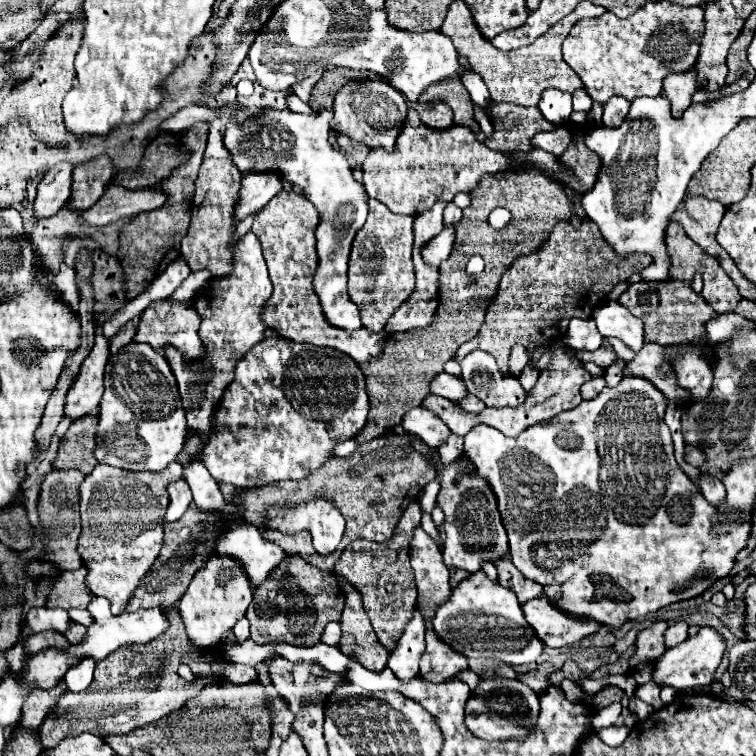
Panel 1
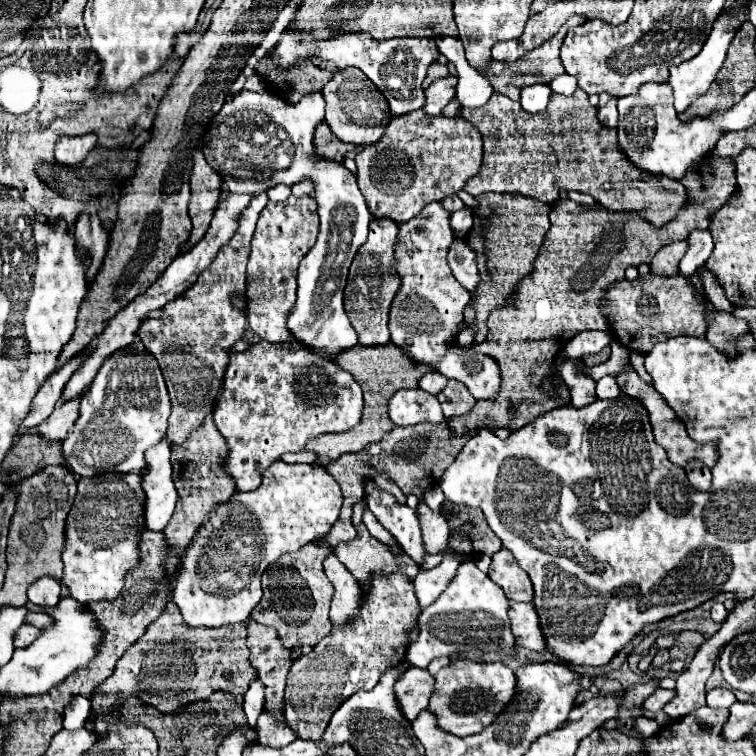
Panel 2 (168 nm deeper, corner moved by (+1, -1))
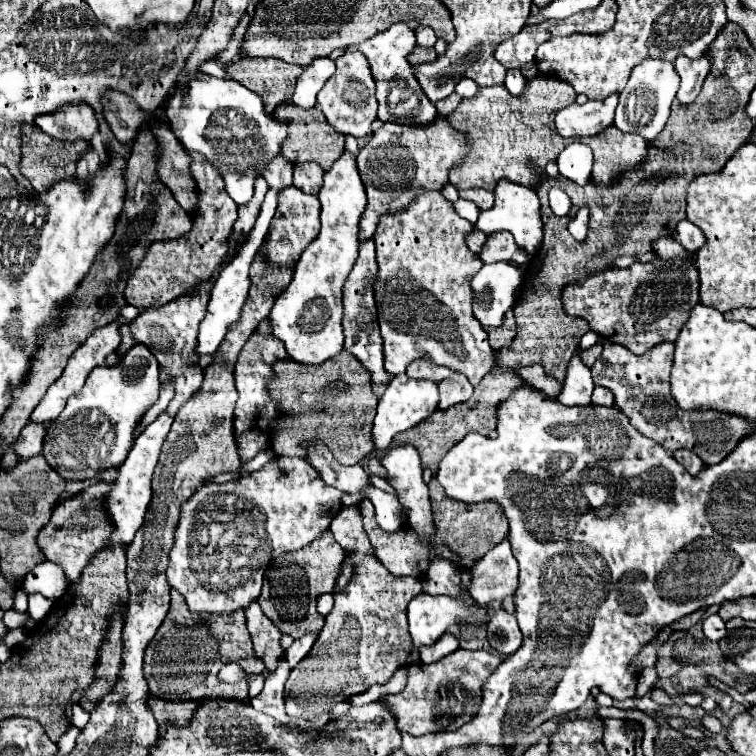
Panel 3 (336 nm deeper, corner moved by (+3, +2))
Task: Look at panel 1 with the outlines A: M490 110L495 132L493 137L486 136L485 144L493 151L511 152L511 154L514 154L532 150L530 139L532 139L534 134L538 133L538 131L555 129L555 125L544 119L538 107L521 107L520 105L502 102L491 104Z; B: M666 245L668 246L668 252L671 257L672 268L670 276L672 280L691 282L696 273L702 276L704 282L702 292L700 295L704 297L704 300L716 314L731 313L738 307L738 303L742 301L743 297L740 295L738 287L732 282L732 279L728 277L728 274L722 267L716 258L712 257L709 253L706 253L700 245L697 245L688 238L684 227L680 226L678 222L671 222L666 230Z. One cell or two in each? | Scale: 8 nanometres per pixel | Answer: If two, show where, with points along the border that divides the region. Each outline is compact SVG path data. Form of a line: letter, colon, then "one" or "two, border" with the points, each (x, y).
A: one
B: one

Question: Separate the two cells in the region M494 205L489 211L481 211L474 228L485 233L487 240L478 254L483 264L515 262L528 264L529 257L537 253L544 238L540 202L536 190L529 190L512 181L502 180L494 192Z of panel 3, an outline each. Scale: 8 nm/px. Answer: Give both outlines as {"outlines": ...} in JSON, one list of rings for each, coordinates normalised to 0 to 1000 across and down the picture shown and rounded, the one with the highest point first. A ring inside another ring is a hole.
{"outlines":[[[[664,238],[657,243],[653,254],[653,271],[647,279],[636,279],[627,302],[635,303],[642,312],[659,307],[673,307],[687,329],[694,332],[700,340],[710,335],[720,315],[718,294],[714,284],[714,267],[709,251],[700,251],[677,239]]],[[[659,307],[644,312],[644,317],[632,336],[639,349],[657,347],[681,347],[687,351],[698,349],[700,339],[687,329],[673,307]]]]}

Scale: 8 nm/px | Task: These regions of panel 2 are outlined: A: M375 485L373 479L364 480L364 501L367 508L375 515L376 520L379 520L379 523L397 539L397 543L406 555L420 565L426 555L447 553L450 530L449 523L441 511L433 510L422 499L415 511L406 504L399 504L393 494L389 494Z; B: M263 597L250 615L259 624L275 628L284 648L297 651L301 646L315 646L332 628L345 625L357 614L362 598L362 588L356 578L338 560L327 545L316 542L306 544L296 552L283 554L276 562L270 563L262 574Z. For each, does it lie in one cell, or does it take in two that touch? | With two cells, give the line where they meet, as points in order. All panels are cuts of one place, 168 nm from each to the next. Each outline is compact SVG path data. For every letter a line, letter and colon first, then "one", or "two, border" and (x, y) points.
A: two, border (416, 511), (422, 546), (426, 554)
B: two, border (332, 553), (323, 561), (323, 571), (333, 588), (329, 605), (329, 621), (332, 624)

